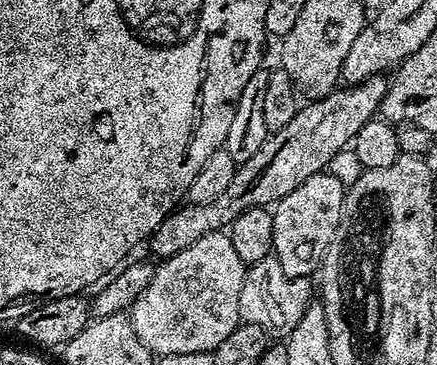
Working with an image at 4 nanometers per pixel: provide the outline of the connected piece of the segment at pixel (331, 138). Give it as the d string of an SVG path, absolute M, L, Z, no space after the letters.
M380 73L360 83L340 86L322 99L304 102L293 121L285 125L285 129L268 134L265 145L261 145L261 149L257 149L249 161L236 166L233 181L229 181L229 186L213 197L213 201L179 205L165 216L159 228L149 237L156 260L173 257L181 253L181 249L193 245L193 241L214 231L230 228L231 223L245 209L274 205L293 193L301 181L309 181L309 177L326 172L335 154L352 146L361 125L376 118L383 106L388 82L388 76Z

